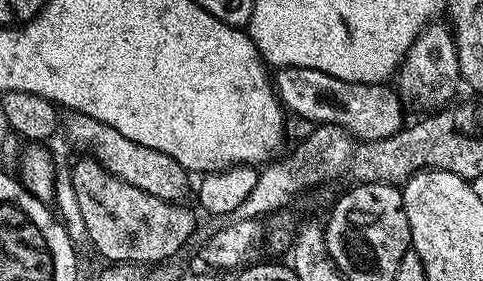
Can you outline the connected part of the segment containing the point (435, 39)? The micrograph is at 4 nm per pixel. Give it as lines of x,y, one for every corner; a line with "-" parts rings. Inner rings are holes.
445,22
428,24
405,55
399,71
396,73
396,91
406,105
418,104
421,110
437,110
448,105
449,100
457,92
457,87
462,87
461,71
459,70
459,54
457,43
453,37
452,27

